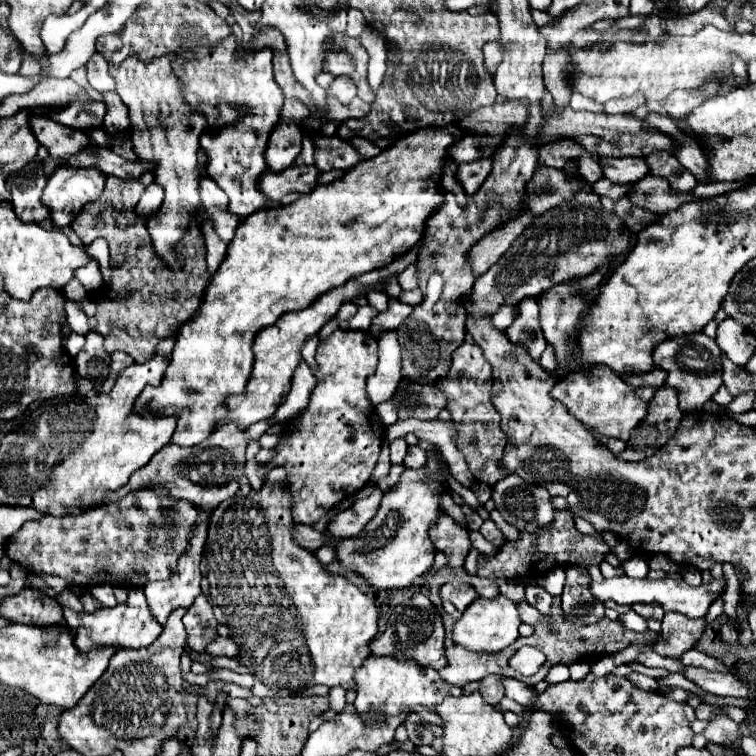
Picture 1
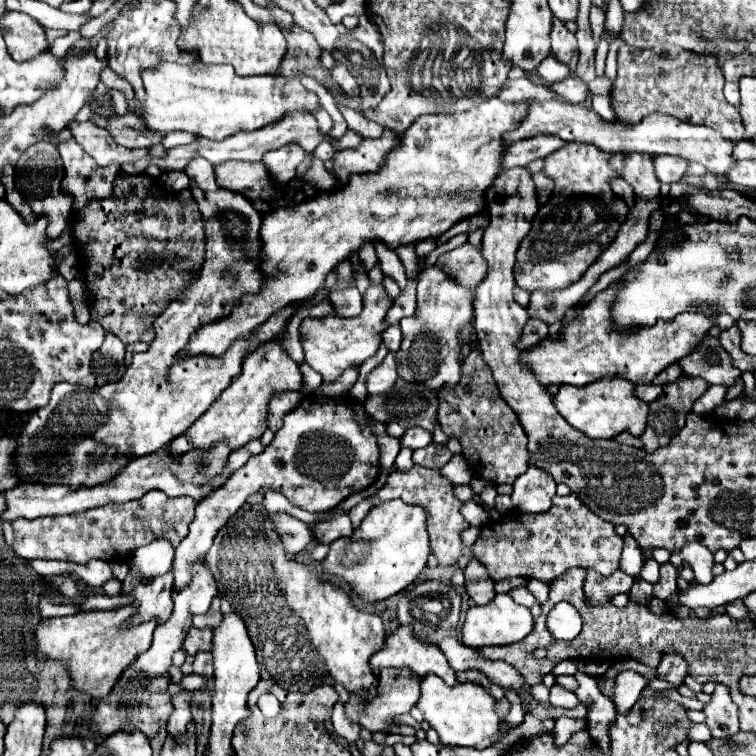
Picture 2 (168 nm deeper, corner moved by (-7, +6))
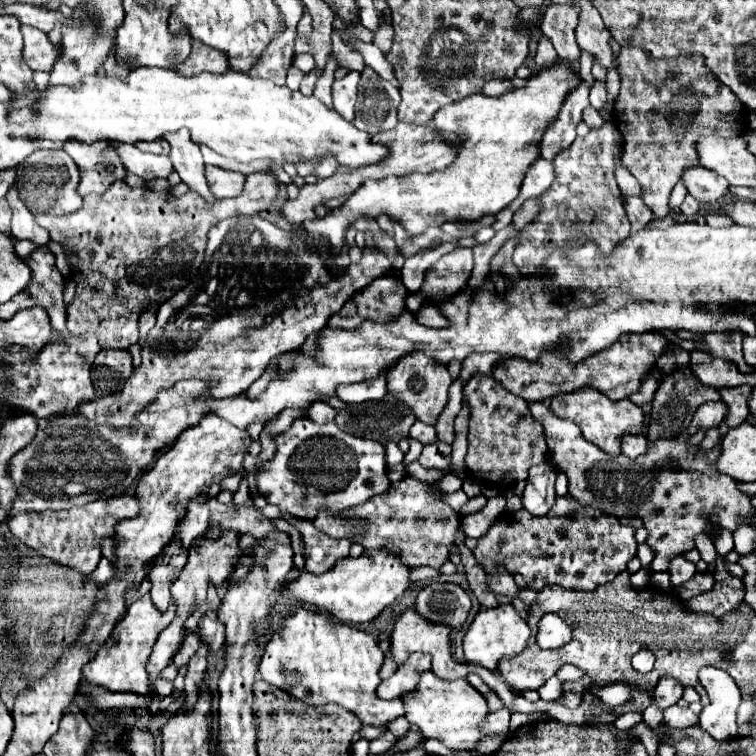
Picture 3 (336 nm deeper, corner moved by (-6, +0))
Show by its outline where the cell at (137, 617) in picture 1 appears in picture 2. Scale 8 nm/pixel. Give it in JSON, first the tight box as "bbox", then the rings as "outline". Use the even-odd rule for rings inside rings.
{"bbox":[122,571,172,625],"outline":[[[130,571],[122,583],[122,595],[130,597],[138,609],[126,623],[136,625],[152,619],[158,623],[166,621],[172,613],[172,579],[172,571],[150,581],[142,581],[134,571]]]}

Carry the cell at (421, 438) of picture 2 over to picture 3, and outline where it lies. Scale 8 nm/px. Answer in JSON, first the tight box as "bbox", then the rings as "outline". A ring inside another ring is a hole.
{"bbox":[411,421,437,445],"outline":[[[419,421],[413,423],[413,427],[411,427],[411,437],[417,439],[417,441],[421,441],[423,445],[427,445],[427,443],[435,443],[435,441],[437,441],[435,427],[425,425],[425,423],[419,423]]]}

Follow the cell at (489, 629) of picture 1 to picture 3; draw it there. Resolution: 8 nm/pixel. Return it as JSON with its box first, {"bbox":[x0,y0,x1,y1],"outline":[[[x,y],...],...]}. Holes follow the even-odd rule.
{"bbox":[463,603,531,671],"outline":[[[511,603],[499,605],[495,609],[481,609],[463,639],[465,659],[467,663],[475,663],[489,671],[495,671],[501,659],[511,659],[525,649],[529,635],[531,635],[529,625],[519,617]]]}

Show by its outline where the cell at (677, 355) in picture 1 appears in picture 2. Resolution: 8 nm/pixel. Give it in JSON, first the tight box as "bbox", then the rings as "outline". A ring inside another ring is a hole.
{"bbox":[678,335,740,387],"outline":[[[706,335],[684,359],[678,361],[684,375],[702,377],[710,385],[730,387],[740,377],[740,371],[734,369],[726,349],[712,335]]]}

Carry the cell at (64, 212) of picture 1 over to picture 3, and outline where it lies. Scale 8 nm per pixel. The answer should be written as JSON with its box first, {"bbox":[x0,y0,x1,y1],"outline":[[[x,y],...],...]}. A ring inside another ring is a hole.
{"bbox":[63,141,125,197],"outline":[[[71,141],[63,147],[79,165],[81,169],[81,183],[79,193],[85,197],[89,193],[103,193],[109,189],[111,183],[125,177],[125,167],[115,155],[105,155],[107,149],[113,149],[111,143],[79,143]]]}

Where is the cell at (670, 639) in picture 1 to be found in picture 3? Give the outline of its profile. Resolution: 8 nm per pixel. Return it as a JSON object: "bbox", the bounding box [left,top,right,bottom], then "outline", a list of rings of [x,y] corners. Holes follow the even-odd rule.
{"bbox":[653,677,683,711],"outline":[[[671,677],[659,679],[659,683],[655,687],[655,693],[653,693],[659,711],[665,711],[667,707],[675,705],[681,699],[681,695],[683,695],[683,687],[675,679],[671,679]]]}

